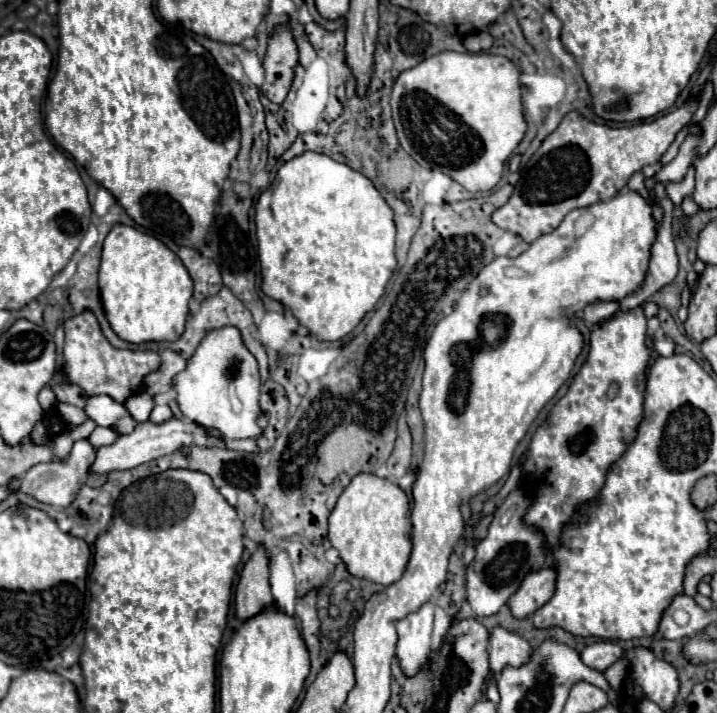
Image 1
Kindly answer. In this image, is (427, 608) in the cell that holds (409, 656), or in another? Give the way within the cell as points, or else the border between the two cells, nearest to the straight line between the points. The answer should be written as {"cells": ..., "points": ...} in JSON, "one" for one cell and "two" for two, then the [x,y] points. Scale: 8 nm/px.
{"cells":"one","points":[[421,637]]}

